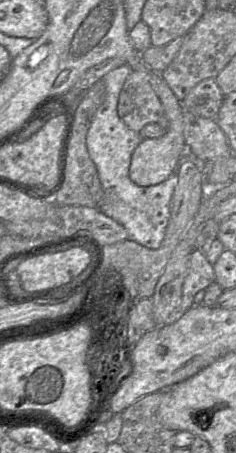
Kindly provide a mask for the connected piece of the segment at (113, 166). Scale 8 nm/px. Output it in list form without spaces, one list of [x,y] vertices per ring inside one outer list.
[[[125,64],[111,70],[101,79],[106,86],[106,95],[90,125],[86,145],[104,191],[99,210],[125,227],[128,240],[156,250],[164,240],[169,223],[170,203],[178,182],[177,168],[162,183],[148,187],[134,184],[129,177],[132,154],[144,139],[140,132],[130,129],[122,121],[117,111],[120,92],[131,71],[131,67]]]

